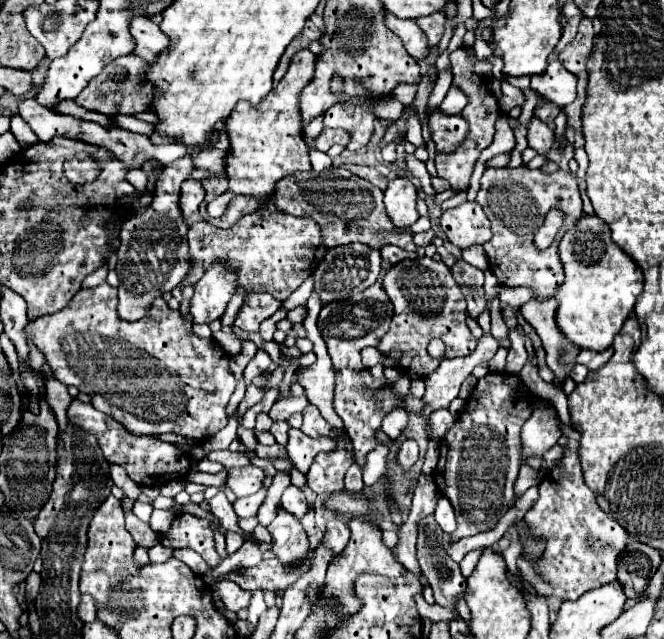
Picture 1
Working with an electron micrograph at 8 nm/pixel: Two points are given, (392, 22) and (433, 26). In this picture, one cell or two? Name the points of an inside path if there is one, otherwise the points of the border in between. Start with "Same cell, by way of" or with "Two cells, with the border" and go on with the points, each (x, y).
Two cells, with the border (416, 21), (419, 28), (424, 30), (424, 33), (427, 35), (428, 43), (430, 43), (432, 48)

